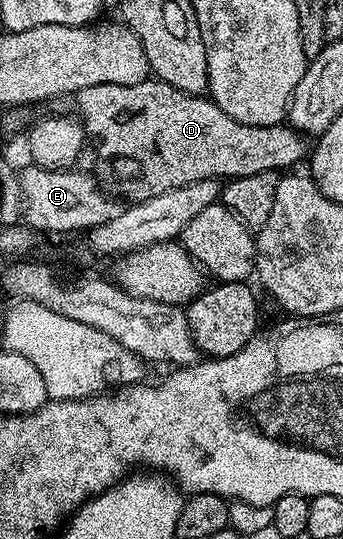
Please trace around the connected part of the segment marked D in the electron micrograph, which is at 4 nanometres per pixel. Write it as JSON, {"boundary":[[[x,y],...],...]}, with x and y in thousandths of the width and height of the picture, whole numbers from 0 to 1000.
{"boundary":[[[434,147],[414,154],[391,154],[388,158],[289,158],[286,161],[251,161],[239,169],[216,174],[222,187],[222,210],[236,232],[245,236],[245,252],[280,275],[280,314],[274,312],[274,327],[294,345],[318,360],[364,365],[364,375],[394,377],[399,373],[423,373],[426,369],[449,369],[449,362],[472,362],[484,354],[496,354],[507,347],[531,347],[551,343],[569,336],[589,332],[673,332],[679,328],[714,328],[717,325],[752,325],[755,321],[802,321],[808,317],[840,317],[848,306],[863,306],[875,299],[875,262],[878,249],[837,230],[810,232],[708,232],[682,221],[671,221],[671,213],[659,213],[659,206],[647,206],[630,197],[627,187],[603,178],[557,180],[551,173],[519,169],[519,161],[496,161],[496,154],[464,147]]]}

